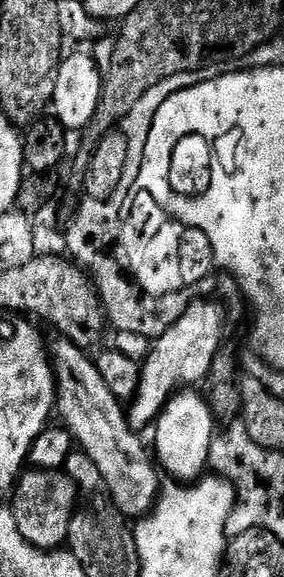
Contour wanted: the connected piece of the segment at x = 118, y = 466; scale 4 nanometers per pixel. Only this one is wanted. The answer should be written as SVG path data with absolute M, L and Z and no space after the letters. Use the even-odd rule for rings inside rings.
M60 335L54 336L54 341L48 342L47 349L51 354L51 364L53 366L53 376L57 382L57 400L55 402L56 412L59 414L61 412L61 417L63 420L63 425L69 432L72 433L73 440L79 446L80 452L87 454L91 460L95 463L95 467L99 467L99 475L103 475L103 479L107 483L109 488L109 498L113 500L113 504L119 507L119 511L125 514L126 518L129 519L141 519L146 516L152 510L153 506L156 505L159 496L159 488L157 489L157 473L159 474L159 469L156 464L151 460L150 450L147 448L145 450L145 445L140 441L141 437L138 436L136 432L133 431L132 427L129 425L129 418L127 416L126 410L123 408L122 402L118 401L115 395L111 395L110 389L107 387L107 383L103 383L103 375L99 375L97 370L97 362L92 356L88 357L86 350L82 346L75 344L73 341L69 341L66 337Z

